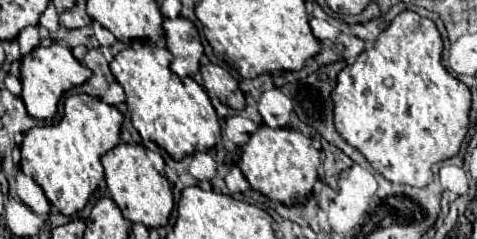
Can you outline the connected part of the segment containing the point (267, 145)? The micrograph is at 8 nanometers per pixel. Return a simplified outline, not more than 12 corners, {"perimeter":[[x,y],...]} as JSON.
{"perimeter":[[259,126],[241,148],[253,190],[305,202],[321,154],[301,132]]}

